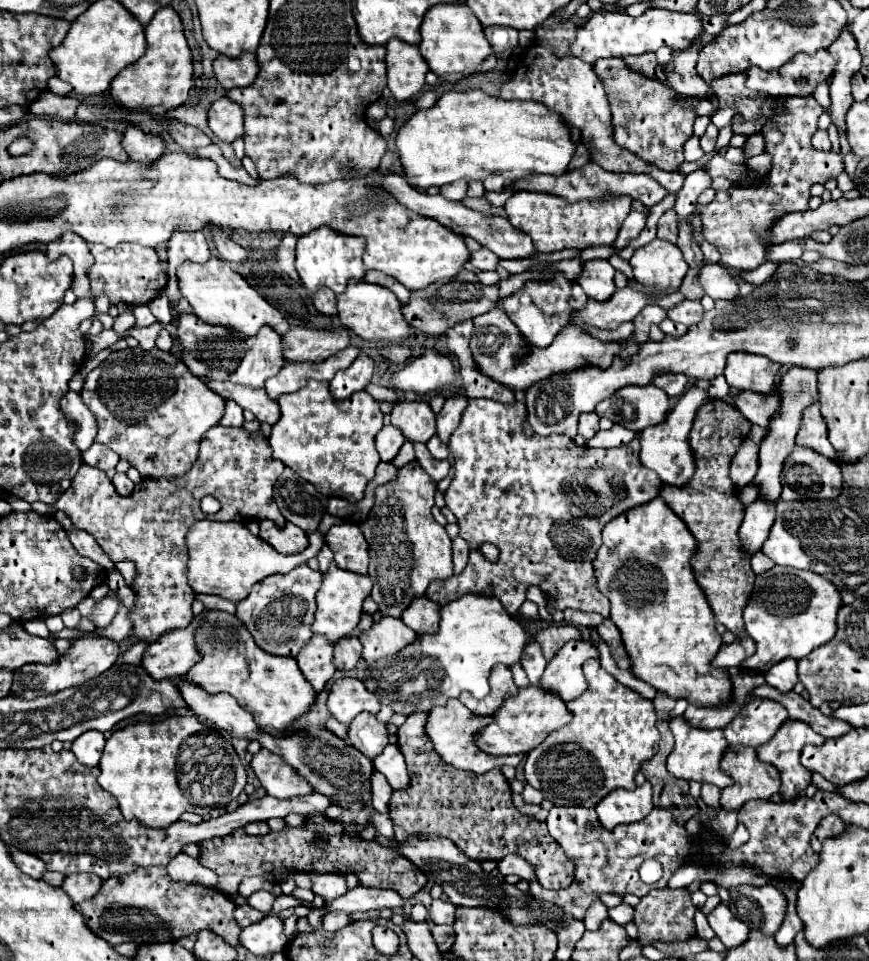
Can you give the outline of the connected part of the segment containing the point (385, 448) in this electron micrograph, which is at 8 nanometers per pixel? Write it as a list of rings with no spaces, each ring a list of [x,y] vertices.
[[[384,425],[384,429],[380,429],[376,435],[376,449],[378,449],[382,461],[392,461],[404,441],[406,441],[406,437],[402,437],[402,431],[398,427]]]

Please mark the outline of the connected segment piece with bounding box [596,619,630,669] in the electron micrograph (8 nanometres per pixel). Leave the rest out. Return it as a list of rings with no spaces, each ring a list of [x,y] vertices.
[[[604,619],[600,625],[596,625],[596,631],[598,631],[598,637],[610,647],[610,653],[612,653],[612,659],[616,661],[616,665],[620,669],[630,669],[630,661],[624,651],[624,645],[622,645],[620,631],[614,627],[614,623],[610,619]]]

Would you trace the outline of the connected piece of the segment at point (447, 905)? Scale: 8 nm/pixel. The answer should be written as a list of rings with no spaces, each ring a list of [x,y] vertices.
[[[436,899],[436,901],[430,905],[430,919],[432,919],[436,925],[452,925],[452,923],[454,923],[454,913],[456,913],[456,907],[454,907],[450,901],[440,901],[440,899]]]

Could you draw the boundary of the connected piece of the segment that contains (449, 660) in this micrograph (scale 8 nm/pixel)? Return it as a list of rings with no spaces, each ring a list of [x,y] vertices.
[[[464,595],[440,609],[440,629],[434,635],[418,635],[410,647],[404,649],[406,655],[422,655],[434,659],[436,671],[422,673],[424,681],[424,699],[420,703],[398,703],[394,695],[382,695],[382,703],[390,705],[394,713],[412,715],[416,711],[428,713],[436,705],[444,705],[448,699],[458,697],[462,691],[470,691],[476,699],[488,695],[488,675],[496,663],[520,663],[522,651],[530,641],[528,631],[520,619],[510,617],[502,603],[494,597],[482,595]]]

